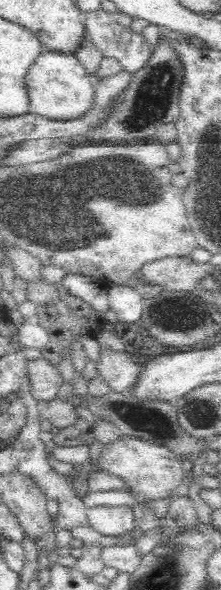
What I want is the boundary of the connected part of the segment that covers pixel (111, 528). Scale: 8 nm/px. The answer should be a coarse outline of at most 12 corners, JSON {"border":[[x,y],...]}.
{"border":[[129,506],[86,509],[91,529],[104,536],[134,528]]}

